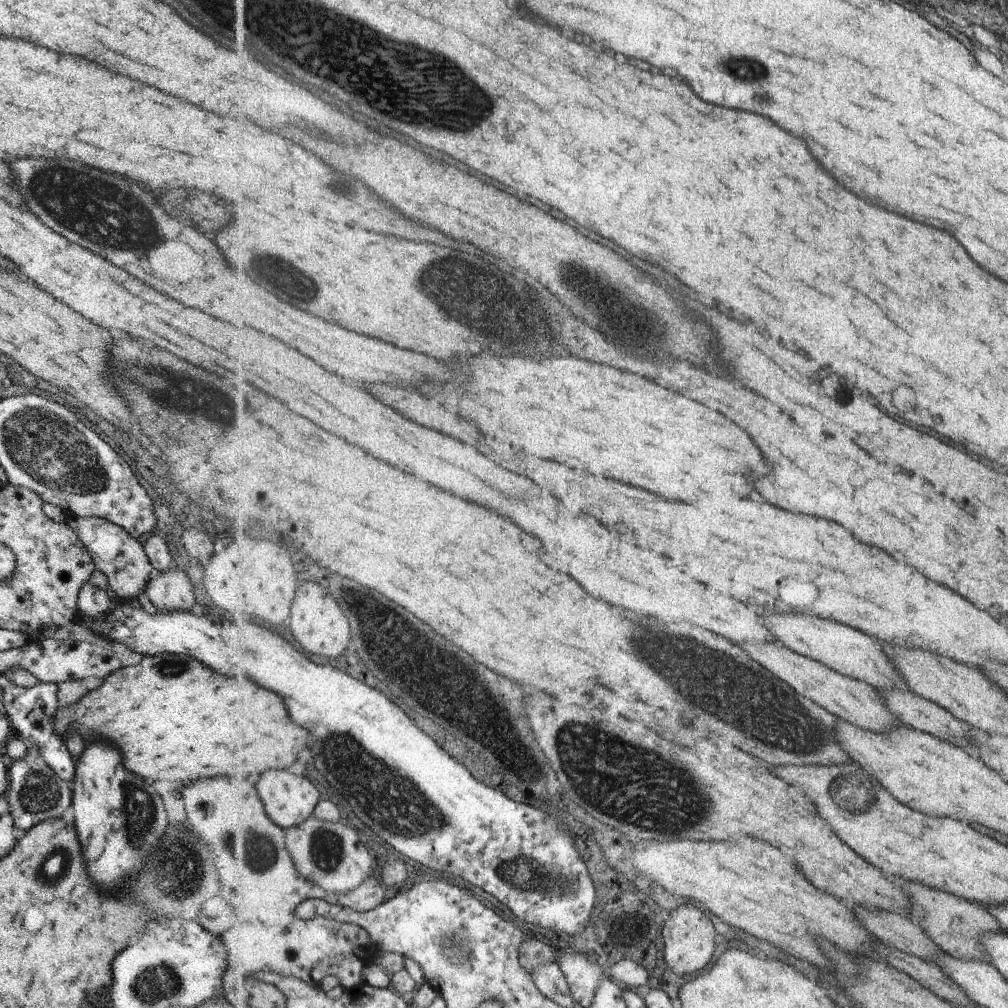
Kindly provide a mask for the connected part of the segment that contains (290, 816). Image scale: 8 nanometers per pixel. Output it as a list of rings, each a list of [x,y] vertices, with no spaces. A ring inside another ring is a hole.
[[[271,770],[271,772],[265,772],[261,778],[255,776],[255,780],[257,780],[255,785],[259,788],[263,804],[267,808],[267,814],[285,830],[306,822],[314,814],[321,800],[321,792],[311,780],[294,775],[289,770]]]

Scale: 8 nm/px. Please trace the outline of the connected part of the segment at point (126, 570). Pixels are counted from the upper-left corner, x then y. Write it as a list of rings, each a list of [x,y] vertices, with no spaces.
[[[67,516],[65,522],[87,549],[95,569],[107,577],[108,592],[114,600],[136,600],[137,595],[144,590],[145,583],[153,574],[141,540],[133,538],[120,526],[101,517]]]

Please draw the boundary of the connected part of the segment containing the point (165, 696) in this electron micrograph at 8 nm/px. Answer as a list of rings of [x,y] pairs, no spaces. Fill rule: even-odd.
[[[161,653],[160,655],[142,655],[141,660],[136,665],[129,665],[114,670],[111,674],[108,674],[103,678],[99,687],[86,691],[86,693],[70,707],[62,709],[57,708],[52,716],[52,723],[54,724],[54,731],[62,736],[65,741],[65,730],[72,726],[79,730],[79,735],[83,742],[91,741],[95,742],[97,739],[105,741],[114,747],[119,749],[122,765],[133,774],[141,776],[141,778],[149,781],[155,779],[165,782],[176,782],[179,787],[183,786],[181,782],[193,782],[197,778],[213,778],[213,776],[251,776],[251,774],[261,774],[265,770],[271,770],[271,768],[289,768],[291,764],[297,762],[299,754],[307,748],[307,744],[311,744],[313,738],[309,738],[309,730],[299,723],[295,724],[295,720],[291,718],[289,710],[287,710],[287,704],[285,700],[277,694],[277,692],[271,692],[271,690],[265,690],[261,686],[257,686],[253,680],[235,680],[235,678],[227,678],[227,676],[221,676],[217,672],[213,672],[207,666],[203,666],[199,661],[196,661],[191,656]]]

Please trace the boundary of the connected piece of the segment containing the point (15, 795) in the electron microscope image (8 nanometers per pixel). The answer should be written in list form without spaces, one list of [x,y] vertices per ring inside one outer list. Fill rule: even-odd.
[[[31,743],[26,744],[25,756],[13,759],[7,767],[9,789],[5,790],[14,828],[19,834],[41,822],[43,819],[54,819],[70,805],[70,784],[61,780],[56,772],[41,758],[38,748]]]

